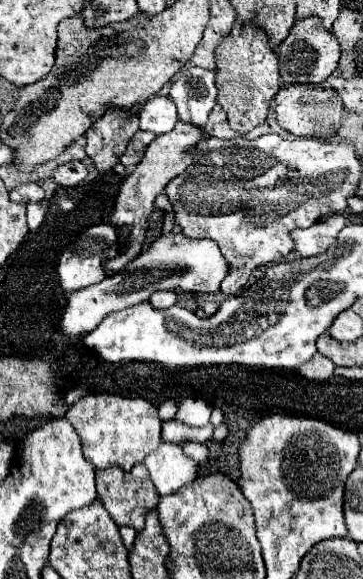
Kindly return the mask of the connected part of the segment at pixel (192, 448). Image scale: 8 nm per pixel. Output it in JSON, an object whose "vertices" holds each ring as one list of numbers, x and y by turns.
{"vertices":[[187,443,187,445,183,445,183,451,185,451,191,459,195,459,199,465,205,465,205,463,209,461,209,457,211,457,209,447,197,445,197,443]]}

